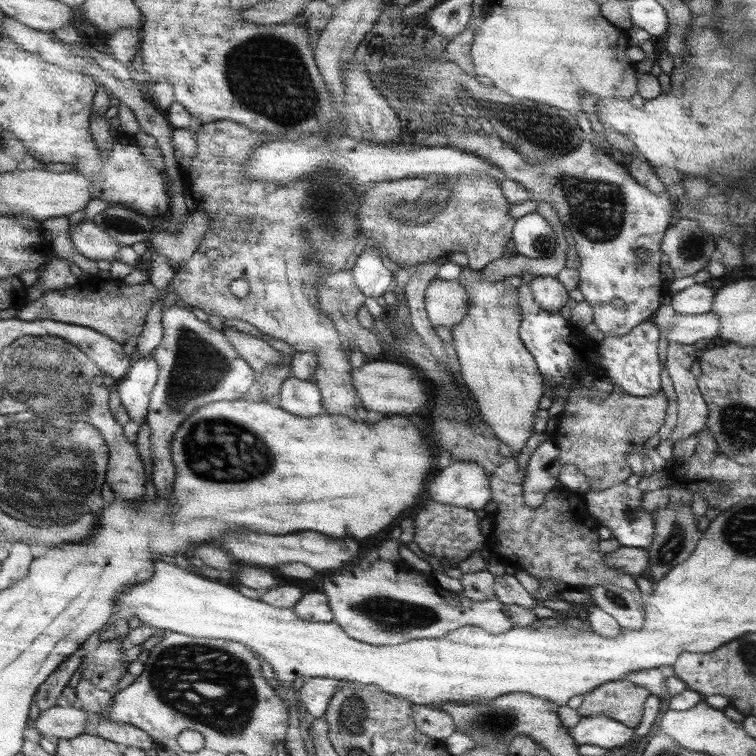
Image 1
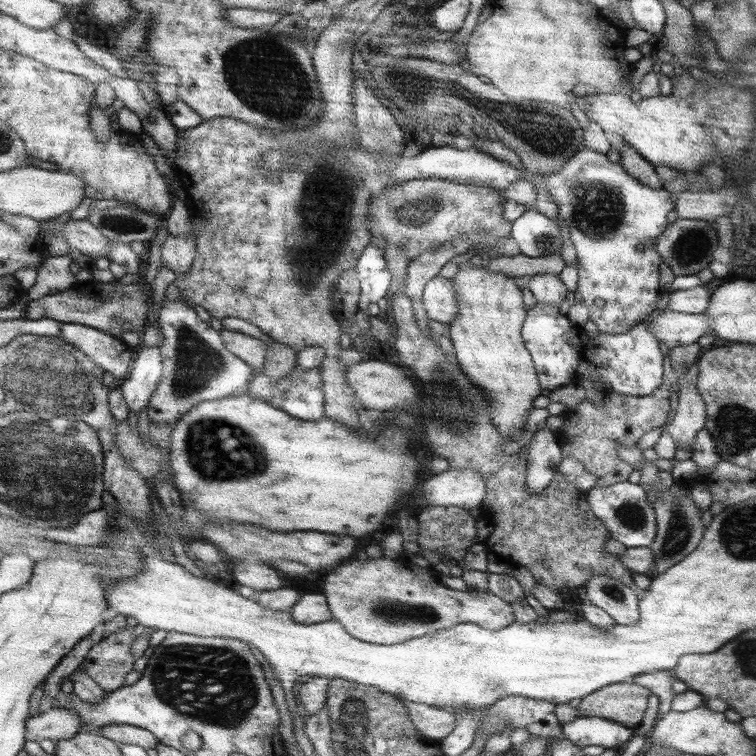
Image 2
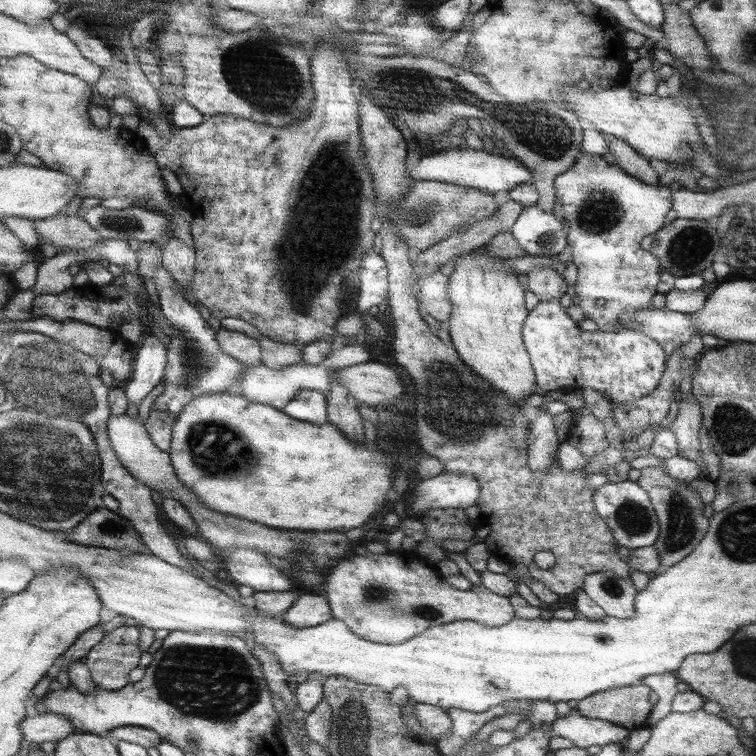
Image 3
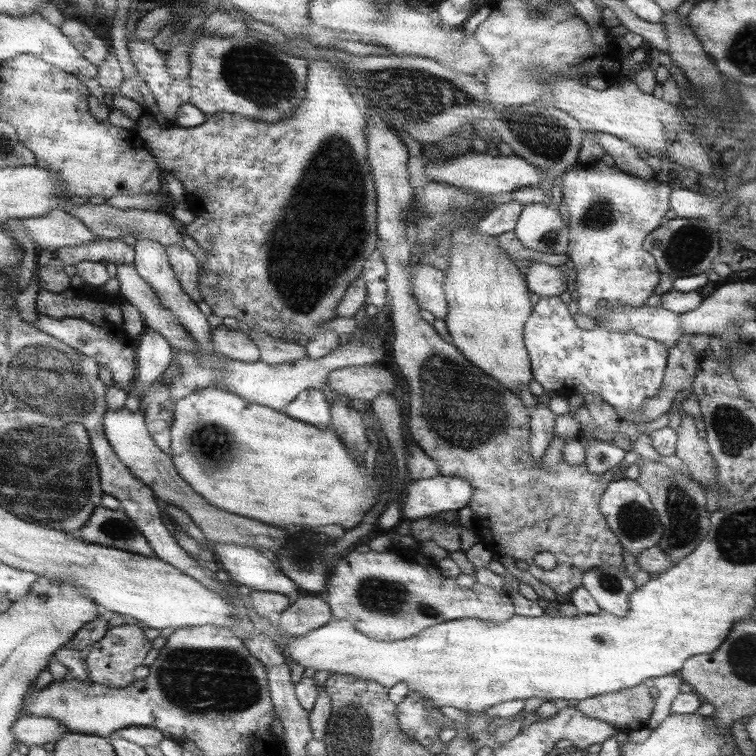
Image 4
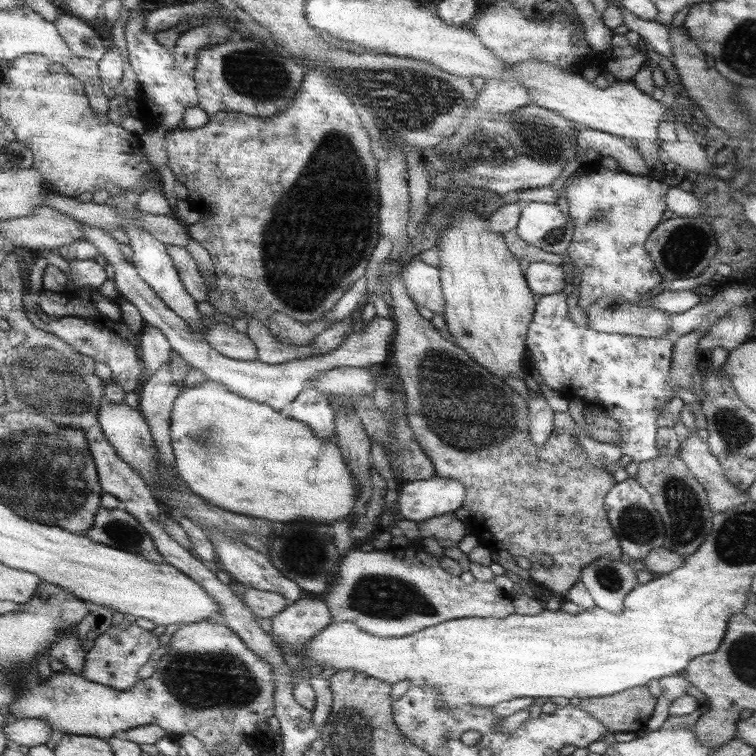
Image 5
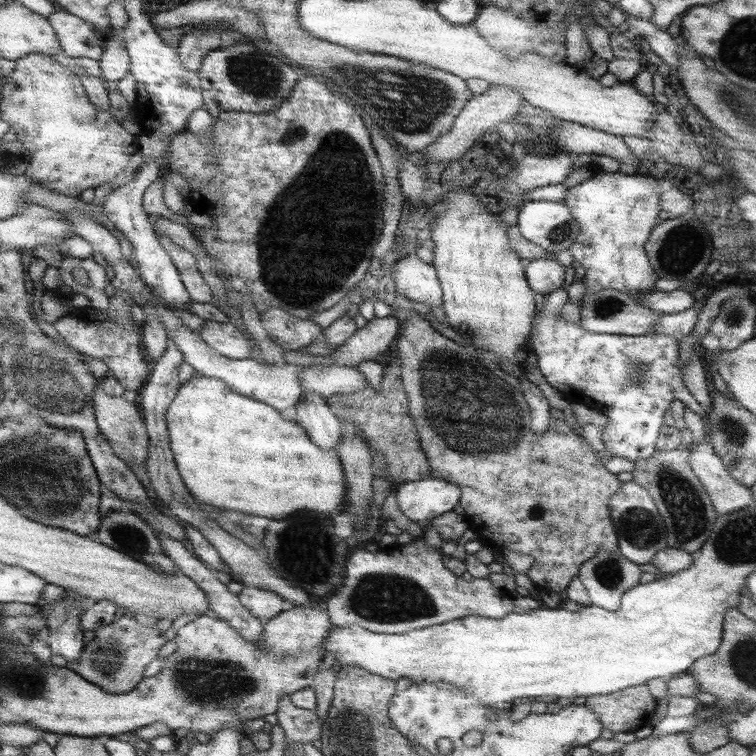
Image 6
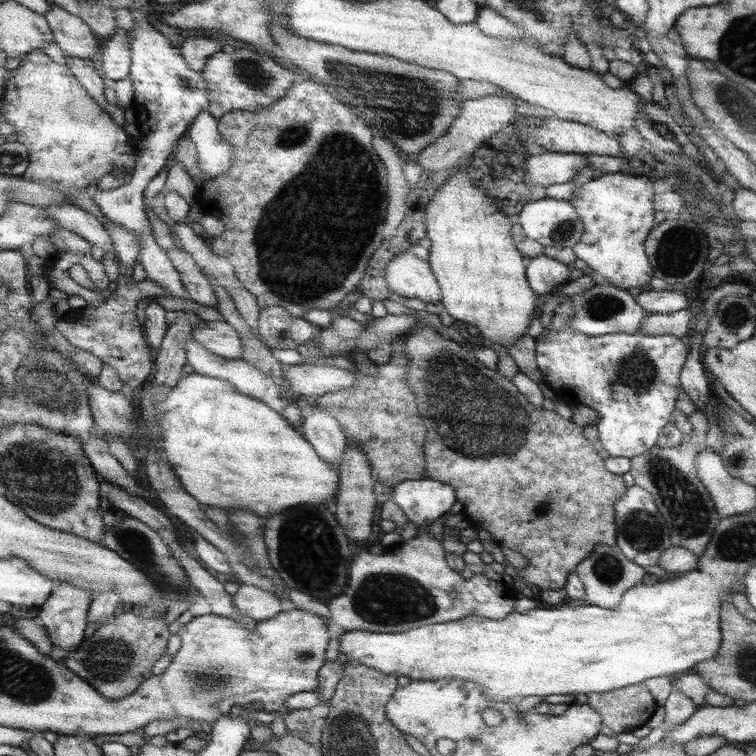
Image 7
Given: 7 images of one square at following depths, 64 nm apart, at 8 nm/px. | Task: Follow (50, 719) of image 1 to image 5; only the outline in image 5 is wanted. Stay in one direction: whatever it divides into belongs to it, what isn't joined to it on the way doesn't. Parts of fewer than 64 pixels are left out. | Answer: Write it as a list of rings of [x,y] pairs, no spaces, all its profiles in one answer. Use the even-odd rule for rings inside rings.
[[[22,718],[22,720],[10,720],[2,730],[3,736],[12,747],[38,746],[46,744],[51,739],[53,729],[50,729],[42,720]]]

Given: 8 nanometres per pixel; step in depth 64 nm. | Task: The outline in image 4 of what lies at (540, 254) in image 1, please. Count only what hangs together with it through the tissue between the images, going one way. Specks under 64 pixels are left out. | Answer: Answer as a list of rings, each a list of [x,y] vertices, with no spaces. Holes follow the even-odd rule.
[[[556,202],[525,205],[513,228],[518,240],[535,252],[566,253],[568,225],[564,224],[557,209]]]

